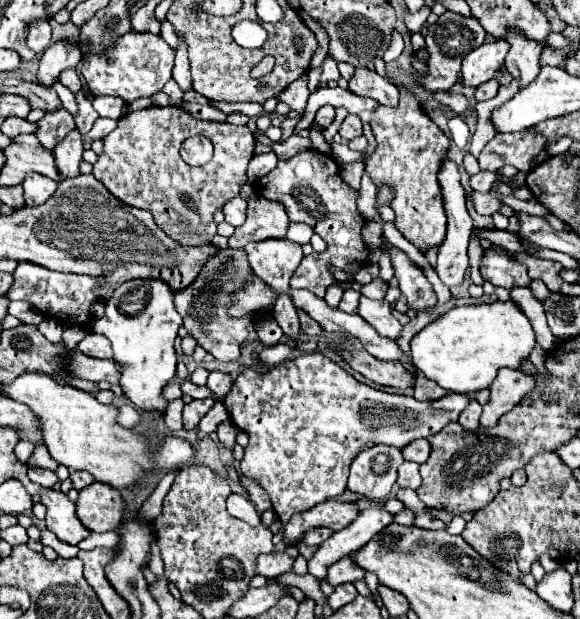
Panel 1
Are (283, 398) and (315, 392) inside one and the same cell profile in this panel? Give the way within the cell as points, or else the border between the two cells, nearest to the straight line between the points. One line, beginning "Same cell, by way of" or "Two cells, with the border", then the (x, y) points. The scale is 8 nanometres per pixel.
Same cell, by way of (300, 399)

